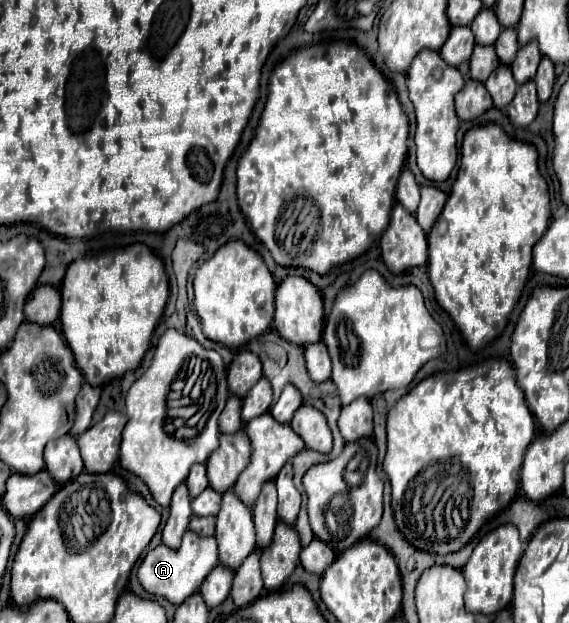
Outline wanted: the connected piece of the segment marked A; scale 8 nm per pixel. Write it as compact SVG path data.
M186 532L182 538L182 544L178 550L172 550L164 544L160 544L158 548L154 548L152 552L146 554L146 558L142 560L140 568L138 568L138 578L142 582L142 586L148 592L160 594L164 598L168 598L172 604L184 602L184 598L188 598L190 594L198 592L202 580L210 574L210 570L218 564L218 546L216 546L216 538L208 536L202 538L194 532Z

